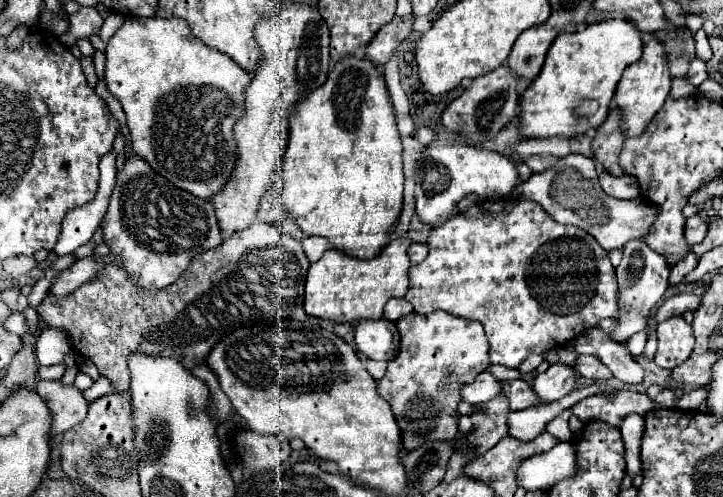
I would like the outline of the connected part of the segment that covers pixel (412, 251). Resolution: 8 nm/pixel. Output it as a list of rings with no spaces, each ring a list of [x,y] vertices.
[[[412,242],[412,244],[408,246],[408,256],[410,256],[410,262],[412,262],[412,264],[422,262],[422,260],[428,256],[428,244]]]

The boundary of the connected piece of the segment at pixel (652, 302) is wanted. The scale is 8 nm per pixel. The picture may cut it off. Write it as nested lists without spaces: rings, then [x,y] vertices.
[[[644,240],[628,242],[622,252],[624,256],[620,266],[616,268],[616,276],[618,276],[618,304],[620,308],[624,308],[624,312],[620,312],[614,318],[616,328],[610,332],[610,338],[618,344],[624,344],[632,334],[640,330],[646,330],[654,306],[660,302],[660,298],[668,288],[668,276],[670,276],[670,266],[666,264],[666,258],[650,250]]]

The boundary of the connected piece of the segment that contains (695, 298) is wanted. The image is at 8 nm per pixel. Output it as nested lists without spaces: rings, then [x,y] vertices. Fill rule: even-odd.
[[[678,294],[678,296],[668,298],[660,306],[660,310],[654,314],[654,318],[656,318],[656,322],[664,322],[670,316],[682,316],[688,310],[694,312],[698,308],[698,304],[702,304],[702,296],[698,296],[698,294]]]

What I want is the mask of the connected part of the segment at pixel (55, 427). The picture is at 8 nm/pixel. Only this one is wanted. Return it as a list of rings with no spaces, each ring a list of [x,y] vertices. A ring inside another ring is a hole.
[[[40,380],[36,392],[52,414],[50,436],[62,434],[86,418],[88,402],[76,386],[64,386],[60,380]]]

